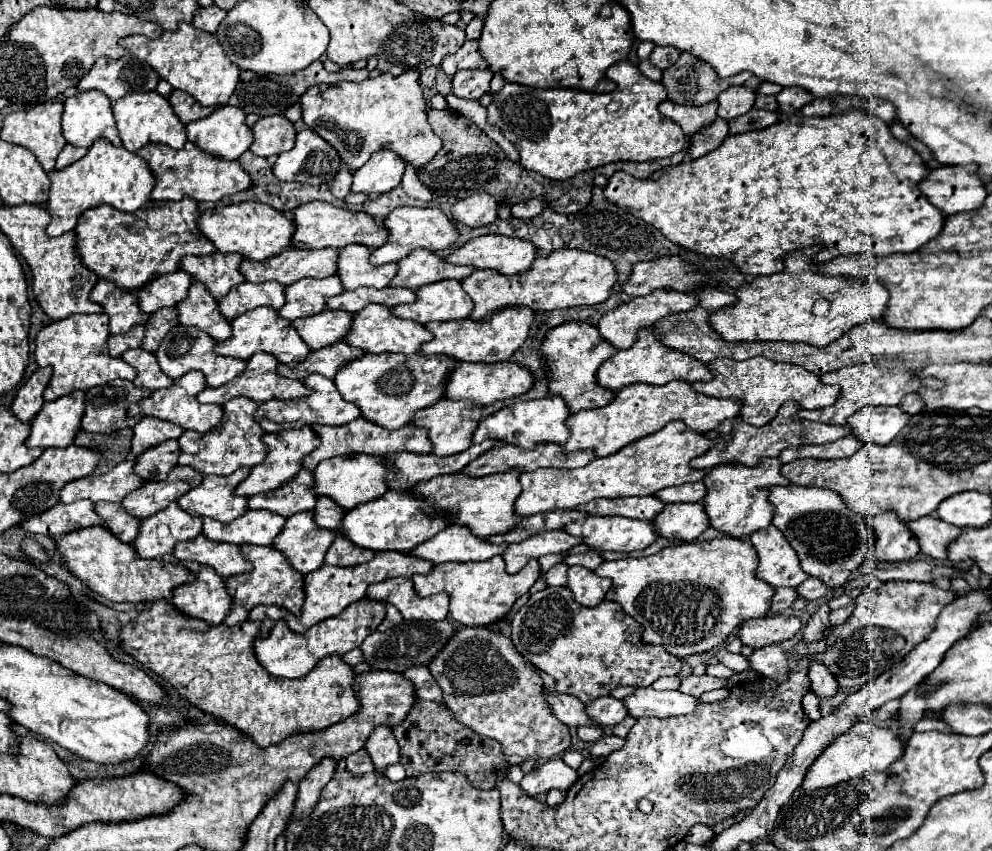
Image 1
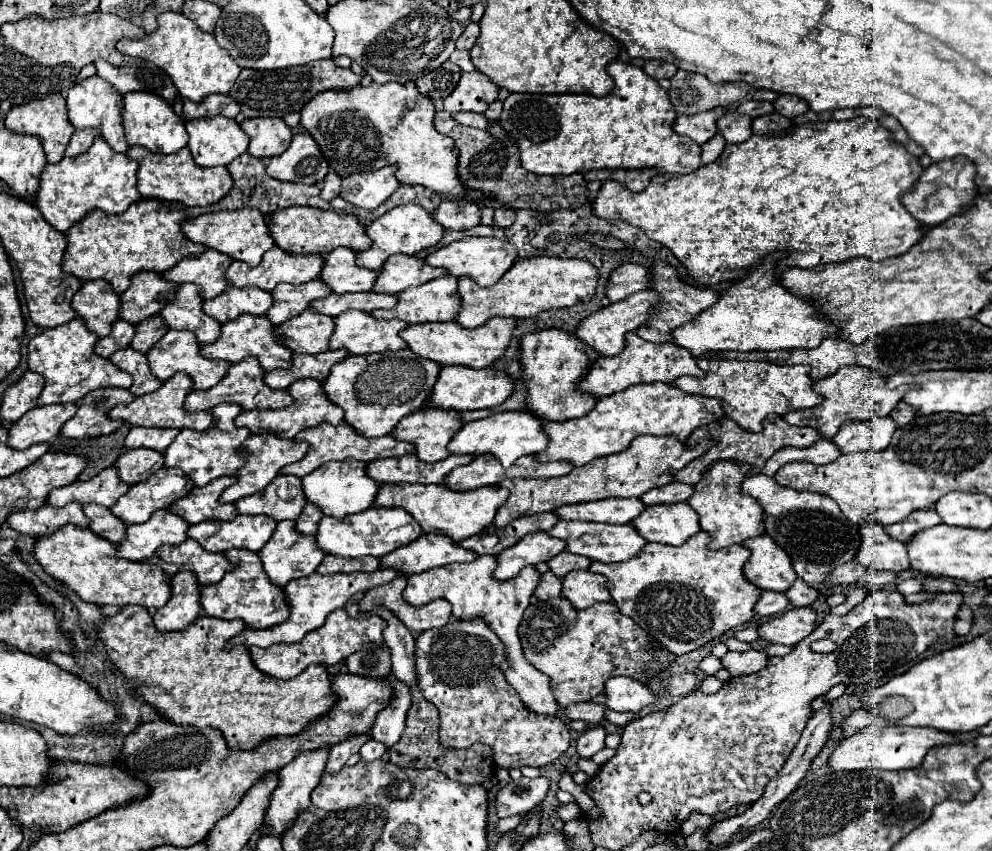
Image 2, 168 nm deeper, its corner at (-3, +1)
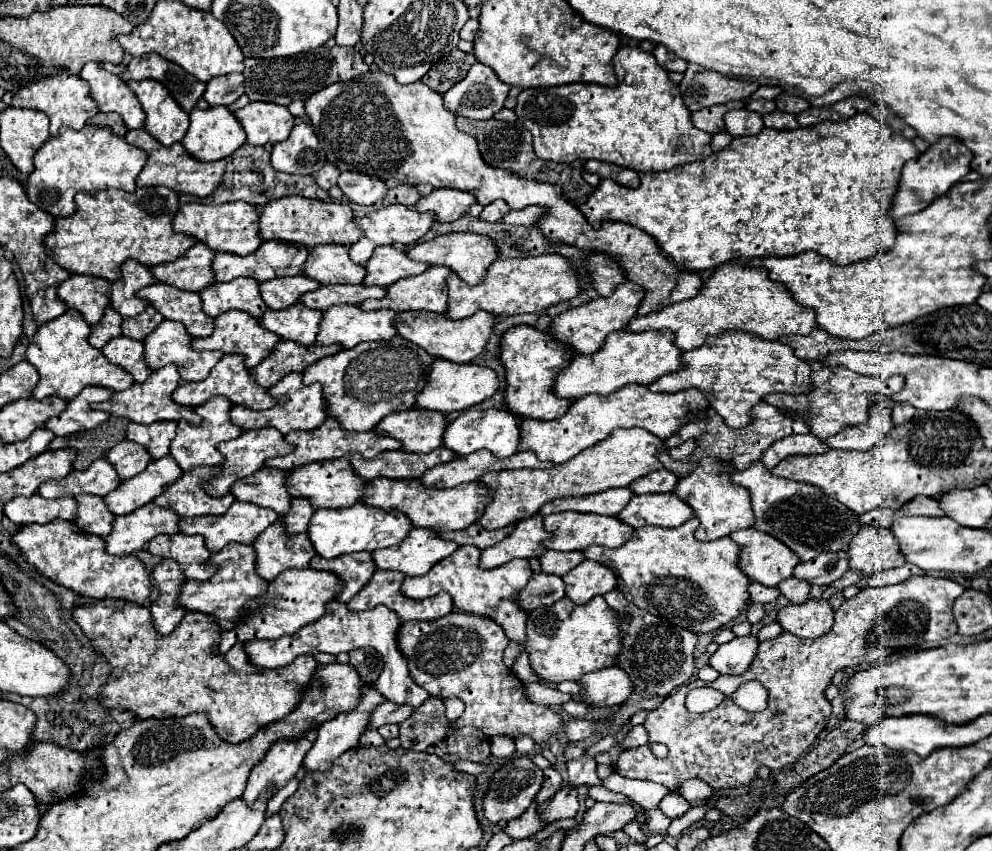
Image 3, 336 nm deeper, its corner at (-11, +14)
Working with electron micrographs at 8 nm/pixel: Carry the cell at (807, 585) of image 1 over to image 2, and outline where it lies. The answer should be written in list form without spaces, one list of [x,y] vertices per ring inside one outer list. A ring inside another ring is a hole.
[[[797,579],[797,583],[793,583],[785,591],[785,597],[789,599],[789,603],[793,607],[805,607],[805,605],[811,605],[817,599],[817,591],[813,591],[805,581]]]

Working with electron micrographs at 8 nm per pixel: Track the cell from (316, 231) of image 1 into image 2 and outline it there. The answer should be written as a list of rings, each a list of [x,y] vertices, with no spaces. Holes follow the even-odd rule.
[[[289,207],[277,211],[269,217],[269,235],[275,245],[287,253],[305,253],[305,255],[325,255],[335,247],[349,247],[355,253],[365,251],[371,243],[365,235],[365,227],[355,215],[343,215],[335,211],[321,211],[313,207]]]

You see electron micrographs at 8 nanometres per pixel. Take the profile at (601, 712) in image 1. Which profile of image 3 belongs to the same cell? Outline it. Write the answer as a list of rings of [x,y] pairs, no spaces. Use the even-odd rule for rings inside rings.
[[[545,682],[525,684],[525,696],[535,704],[545,704],[545,706],[563,706],[573,700],[571,694],[563,694]]]

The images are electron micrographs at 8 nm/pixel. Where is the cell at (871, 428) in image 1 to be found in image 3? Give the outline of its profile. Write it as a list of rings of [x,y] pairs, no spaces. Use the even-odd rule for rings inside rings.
[[[875,404],[869,412],[869,420],[861,426],[845,426],[835,436],[829,436],[825,442],[837,450],[869,450],[881,442],[893,430],[891,408]]]

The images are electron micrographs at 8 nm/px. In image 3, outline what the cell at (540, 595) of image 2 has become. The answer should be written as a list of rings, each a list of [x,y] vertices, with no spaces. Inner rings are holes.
[[[539,572],[539,574],[531,576],[529,584],[517,596],[517,602],[521,608],[531,612],[537,606],[549,606],[549,604],[561,600],[563,596],[565,596],[565,582],[561,578],[557,578],[555,574]]]

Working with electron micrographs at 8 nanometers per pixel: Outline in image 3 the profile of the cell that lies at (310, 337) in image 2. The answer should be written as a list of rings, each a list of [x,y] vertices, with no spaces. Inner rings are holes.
[[[301,302],[285,308],[285,310],[267,310],[259,324],[269,332],[275,332],[283,340],[301,342],[305,346],[313,346],[319,322],[323,318],[323,310],[309,310],[301,306]]]

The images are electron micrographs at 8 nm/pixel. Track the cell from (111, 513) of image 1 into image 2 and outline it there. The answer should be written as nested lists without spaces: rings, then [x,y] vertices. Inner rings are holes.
[[[83,505],[83,513],[89,519],[89,529],[111,541],[113,545],[121,543],[121,539],[125,537],[125,523],[121,519],[117,519],[115,515],[111,515],[111,511],[107,507],[97,507],[97,505]]]

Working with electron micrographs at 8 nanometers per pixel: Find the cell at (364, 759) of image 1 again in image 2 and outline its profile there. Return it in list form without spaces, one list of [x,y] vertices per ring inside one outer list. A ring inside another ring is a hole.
[[[369,741],[369,743],[365,743],[363,747],[361,747],[361,759],[363,761],[373,761],[373,759],[381,759],[381,755],[387,751],[387,747],[383,745],[383,743],[379,743],[379,741]]]

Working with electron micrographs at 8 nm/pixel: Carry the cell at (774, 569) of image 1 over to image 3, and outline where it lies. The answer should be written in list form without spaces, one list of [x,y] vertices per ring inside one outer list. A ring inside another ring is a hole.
[[[757,528],[737,530],[731,538],[743,548],[739,566],[753,582],[777,586],[781,580],[789,578],[793,568],[801,562],[783,542],[777,542],[777,538]]]

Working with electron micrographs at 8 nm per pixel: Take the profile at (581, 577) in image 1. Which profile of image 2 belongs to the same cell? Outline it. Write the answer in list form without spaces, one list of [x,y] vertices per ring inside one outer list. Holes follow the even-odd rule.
[[[571,571],[563,577],[563,595],[575,609],[591,607],[599,601],[611,601],[607,579],[591,571]]]

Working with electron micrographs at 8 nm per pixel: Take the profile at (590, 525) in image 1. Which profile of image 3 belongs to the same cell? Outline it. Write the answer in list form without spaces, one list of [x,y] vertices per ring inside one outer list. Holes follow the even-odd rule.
[[[557,512],[557,514],[543,516],[543,524],[545,524],[545,530],[549,530],[553,534],[553,538],[545,542],[545,546],[551,550],[563,550],[563,552],[585,550],[593,544],[603,546],[603,548],[619,548],[633,536],[633,528],[627,526],[625,522],[621,522],[617,516],[599,516],[599,514],[583,514],[583,512]]]

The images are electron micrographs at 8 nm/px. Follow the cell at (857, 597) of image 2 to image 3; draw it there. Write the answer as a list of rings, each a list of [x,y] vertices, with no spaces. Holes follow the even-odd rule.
[[[905,564],[905,566],[901,566],[901,568],[893,568],[893,570],[887,570],[887,572],[881,572],[881,574],[875,574],[875,576],[871,576],[871,578],[867,580],[867,584],[865,584],[865,586],[897,584],[897,582],[903,582],[903,580],[907,580],[907,578],[909,578],[909,576],[913,576],[913,574],[919,574],[919,576],[923,576],[925,572],[923,572],[923,570],[919,570],[919,568],[915,568],[915,566],[909,566],[909,564]]]

